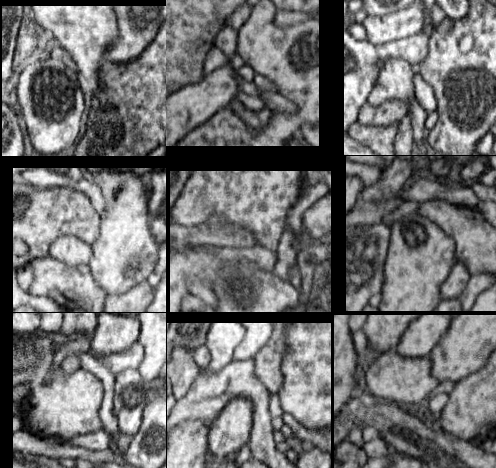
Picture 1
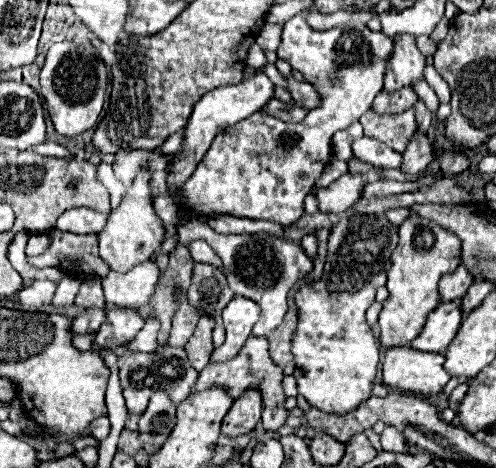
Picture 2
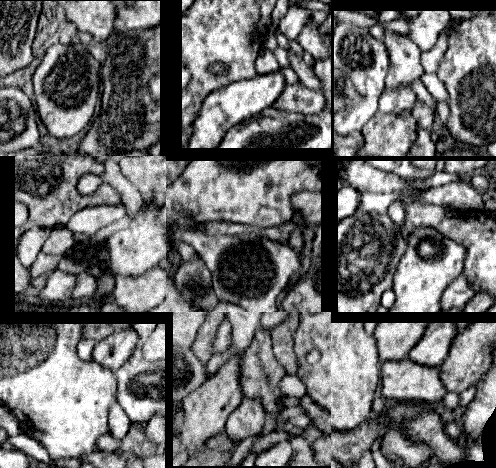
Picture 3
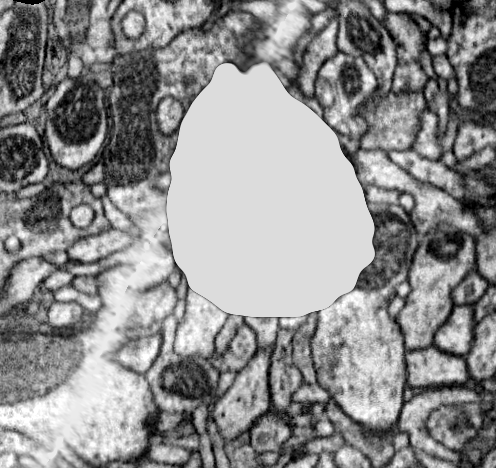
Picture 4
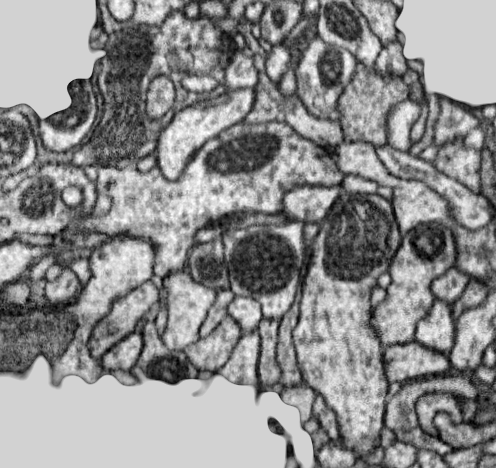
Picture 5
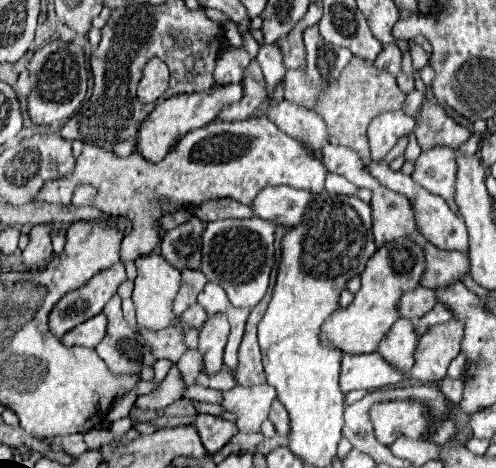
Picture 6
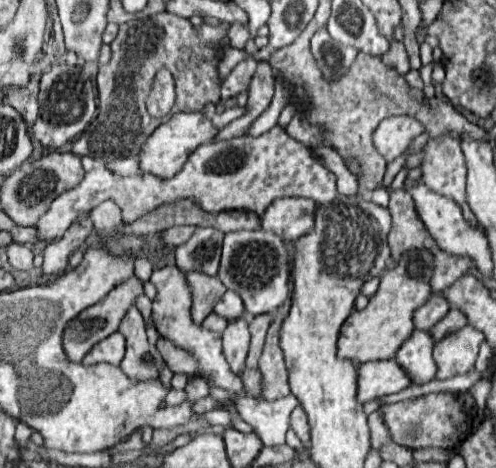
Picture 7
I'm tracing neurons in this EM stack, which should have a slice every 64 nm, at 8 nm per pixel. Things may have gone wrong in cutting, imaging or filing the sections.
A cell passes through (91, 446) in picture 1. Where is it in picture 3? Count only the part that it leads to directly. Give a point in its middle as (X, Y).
(107, 445)

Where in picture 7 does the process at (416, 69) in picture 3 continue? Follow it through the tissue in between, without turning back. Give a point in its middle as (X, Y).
(386, 7)

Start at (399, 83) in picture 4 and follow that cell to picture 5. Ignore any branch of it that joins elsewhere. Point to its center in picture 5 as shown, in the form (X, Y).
(391, 60)

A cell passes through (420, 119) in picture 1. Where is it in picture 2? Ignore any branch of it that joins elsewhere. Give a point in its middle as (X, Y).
(422, 89)

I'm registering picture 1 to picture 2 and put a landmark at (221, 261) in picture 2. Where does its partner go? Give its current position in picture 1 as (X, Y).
(203, 288)

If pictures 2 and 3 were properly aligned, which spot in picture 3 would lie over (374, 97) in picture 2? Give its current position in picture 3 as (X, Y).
(377, 107)

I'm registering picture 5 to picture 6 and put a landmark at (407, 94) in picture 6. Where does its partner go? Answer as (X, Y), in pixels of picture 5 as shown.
(413, 84)

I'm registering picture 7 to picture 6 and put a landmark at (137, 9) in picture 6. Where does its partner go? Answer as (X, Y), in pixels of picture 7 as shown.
(144, 23)

